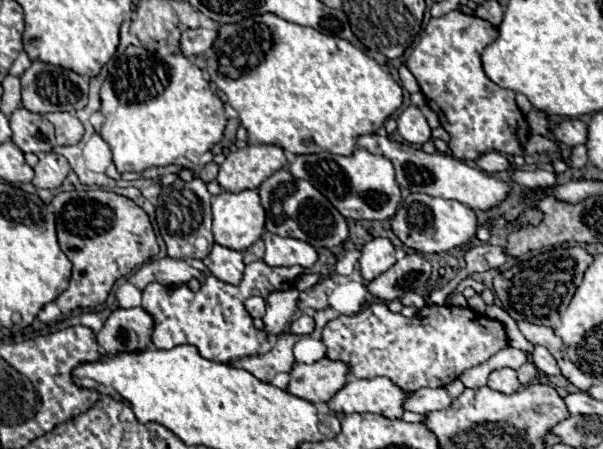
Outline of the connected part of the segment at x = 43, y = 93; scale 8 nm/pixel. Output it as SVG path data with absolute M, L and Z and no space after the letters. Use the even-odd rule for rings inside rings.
M32 62L32 66L20 76L20 82L22 82L22 106L36 114L48 114L60 110L74 114L88 104L88 78L60 66Z

